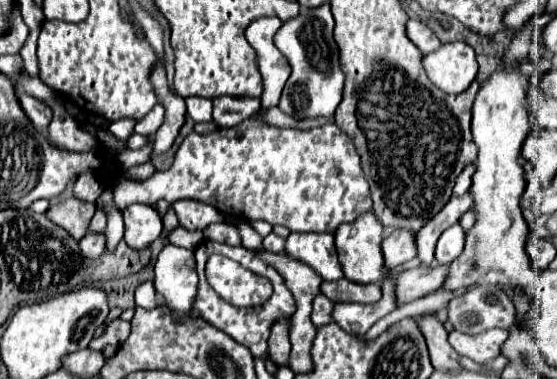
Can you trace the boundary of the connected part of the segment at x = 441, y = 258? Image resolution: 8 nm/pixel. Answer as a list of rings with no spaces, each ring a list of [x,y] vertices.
[[[455,224],[441,234],[435,258],[439,264],[451,264],[463,252],[463,248],[465,248],[465,230],[461,228],[461,224]]]

